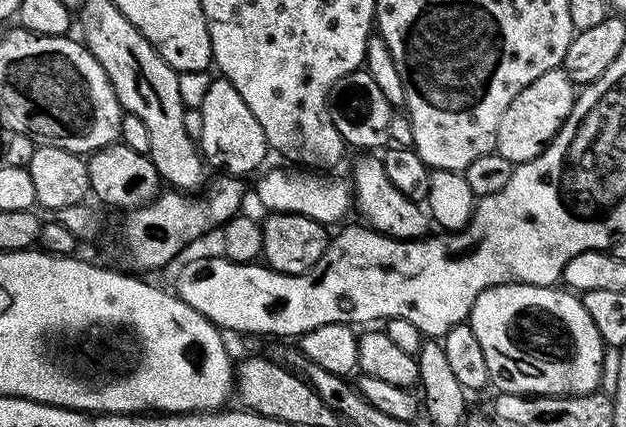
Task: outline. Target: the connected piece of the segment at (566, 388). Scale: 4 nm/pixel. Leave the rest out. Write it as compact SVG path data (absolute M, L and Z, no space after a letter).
M496 285L490 289L484 289L477 296L475 303L469 312L467 322L475 337L479 339L479 344L483 347L484 358L487 359L487 371L494 390L502 393L523 393L534 397L582 397L588 393L598 392L601 381L601 364L605 361L607 347L601 342L599 331L595 327L595 322L591 315L587 315L587 307L583 307L580 296L576 292L565 287L554 287L551 285Z

